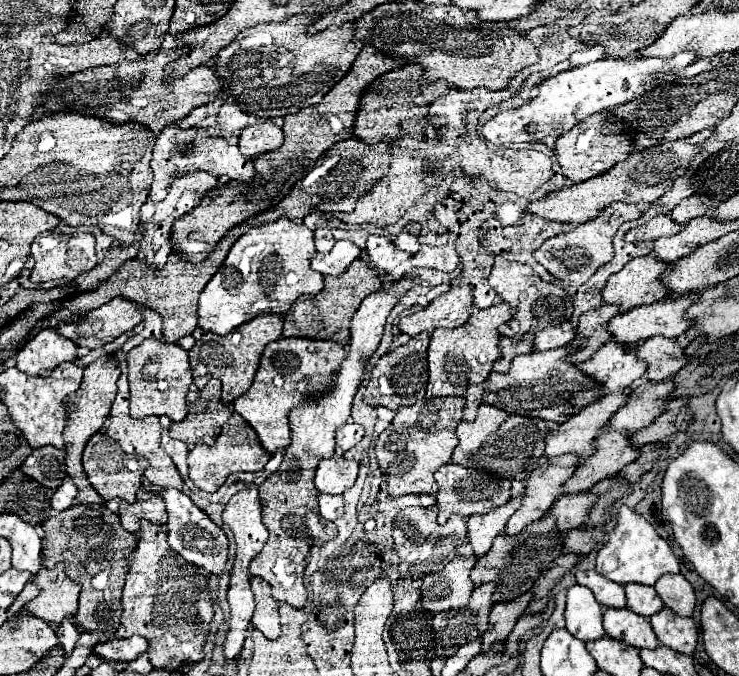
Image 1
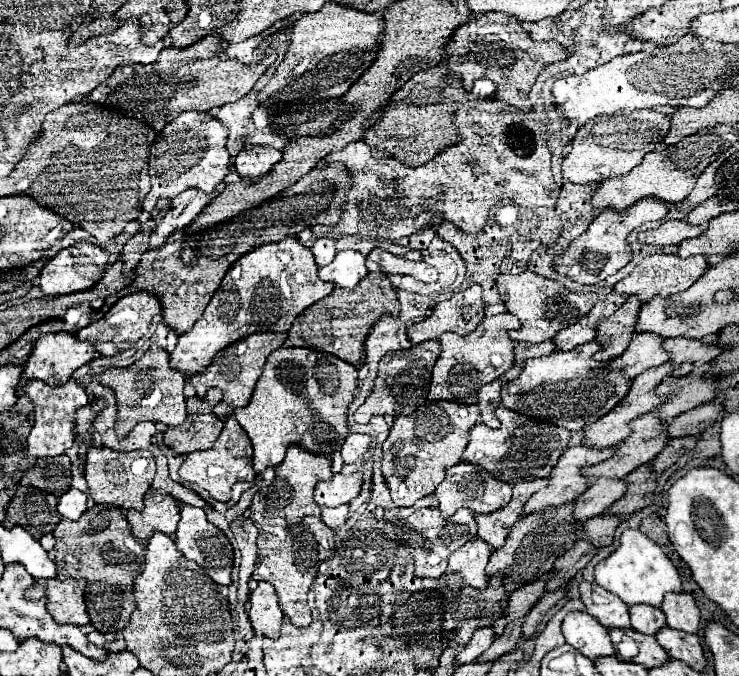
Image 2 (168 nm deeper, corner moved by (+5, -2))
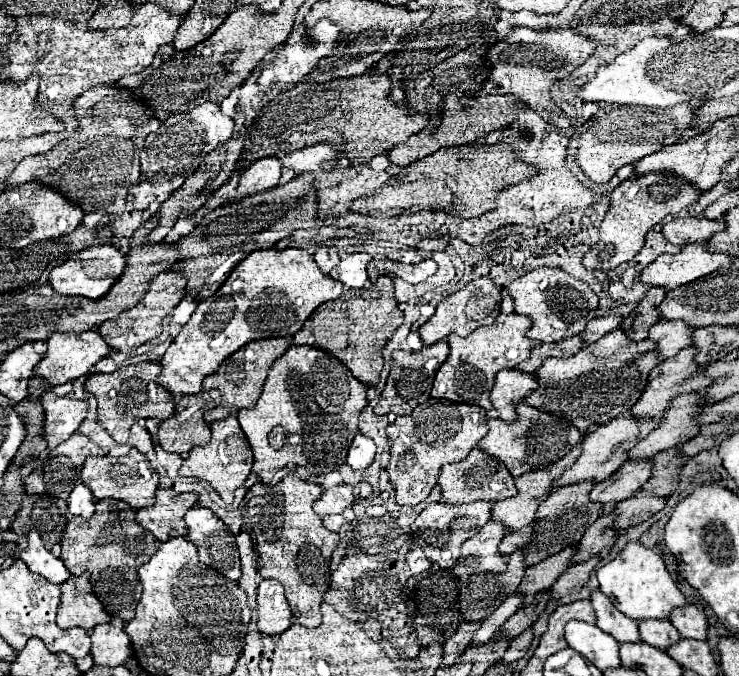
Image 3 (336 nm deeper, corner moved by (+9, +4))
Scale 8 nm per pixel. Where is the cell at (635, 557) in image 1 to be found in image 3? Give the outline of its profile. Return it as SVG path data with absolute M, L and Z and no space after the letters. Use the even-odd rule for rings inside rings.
M628 543L614 561L598 569L600 591L618 607L620 613L634 621L644 619L670 619L676 607L684 607L686 599L672 581L664 561L654 551L646 549L642 543Z

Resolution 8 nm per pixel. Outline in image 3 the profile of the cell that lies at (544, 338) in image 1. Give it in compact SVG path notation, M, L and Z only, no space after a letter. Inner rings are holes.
M612 315L612 317L598 317L592 323L588 323L586 331L580 333L582 339L586 339L586 343L594 343L598 339L602 339L606 333L614 331L620 327L620 323L624 321L624 315Z

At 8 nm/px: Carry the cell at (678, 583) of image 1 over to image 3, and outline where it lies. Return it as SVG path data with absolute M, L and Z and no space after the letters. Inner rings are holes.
M686 605L686 607L674 609L670 623L680 631L680 635L684 639L706 641L706 637L708 637L708 619L694 605Z

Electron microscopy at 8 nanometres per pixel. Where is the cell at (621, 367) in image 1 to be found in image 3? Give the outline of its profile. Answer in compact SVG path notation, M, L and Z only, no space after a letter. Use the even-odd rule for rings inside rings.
M662 319L650 329L650 339L658 343L658 355L668 359L676 355L680 349L692 345L692 331L694 327L688 327L686 323Z

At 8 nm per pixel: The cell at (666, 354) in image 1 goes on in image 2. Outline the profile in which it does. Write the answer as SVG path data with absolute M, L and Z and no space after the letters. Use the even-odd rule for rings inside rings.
M684 337L664 339L662 345L670 355L672 377L684 377L688 373L694 373L696 369L700 369L702 365L706 365L708 361L720 355L720 349L716 345L704 341L692 341Z

